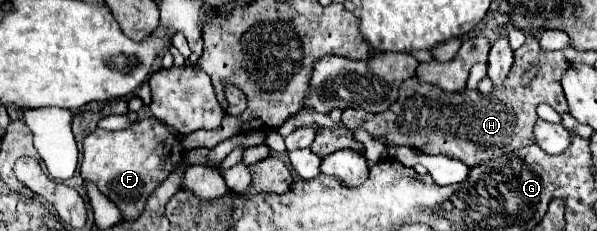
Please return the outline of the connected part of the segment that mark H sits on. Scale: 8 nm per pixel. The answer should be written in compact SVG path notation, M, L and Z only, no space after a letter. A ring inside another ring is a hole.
M527 35L527 41L515 49L515 61L503 89L493 87L491 93L481 93L465 87L465 91L451 93L411 77L403 81L399 99L387 111L367 113L363 109L345 109L341 121L347 129L365 129L373 139L381 137L391 145L405 145L427 155L447 155L473 167L525 145L533 145L533 123L537 121L539 103L549 103L557 113L567 113L567 99L561 89L561 77L567 69L569 61L563 51L543 51L537 37ZM531 65L535 65L539 73L523 87L521 75Z

